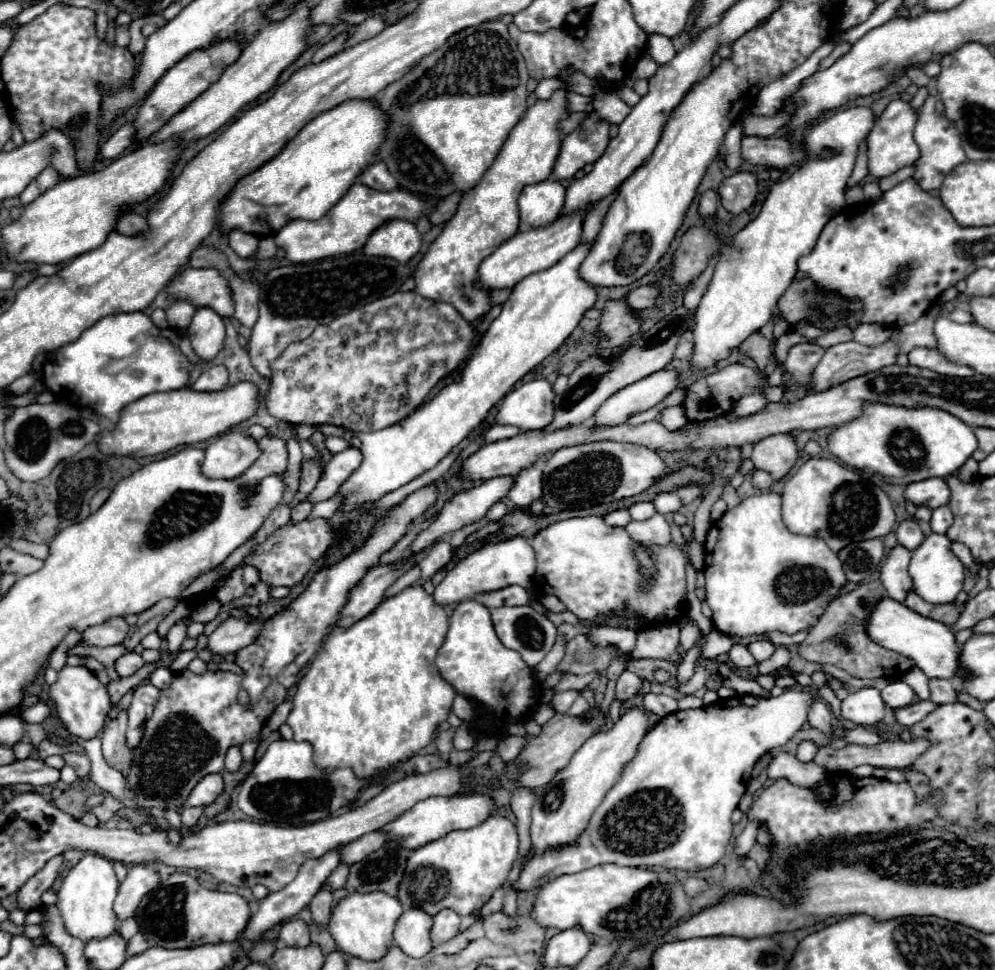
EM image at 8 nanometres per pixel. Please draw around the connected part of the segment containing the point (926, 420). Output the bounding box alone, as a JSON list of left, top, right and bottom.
[828,403,978,485]

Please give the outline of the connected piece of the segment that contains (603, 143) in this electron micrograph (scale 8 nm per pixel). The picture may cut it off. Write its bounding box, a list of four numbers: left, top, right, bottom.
[552,111,610,181]

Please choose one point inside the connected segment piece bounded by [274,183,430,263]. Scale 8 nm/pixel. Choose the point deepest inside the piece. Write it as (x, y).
(345, 228)

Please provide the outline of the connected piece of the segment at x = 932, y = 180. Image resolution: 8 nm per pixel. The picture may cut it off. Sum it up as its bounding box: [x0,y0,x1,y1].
[912,97,966,191]

